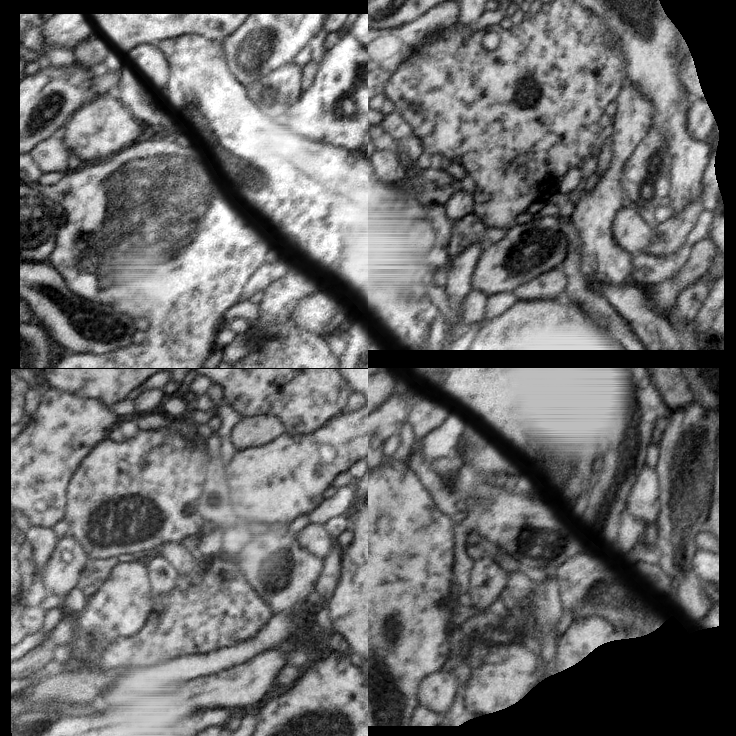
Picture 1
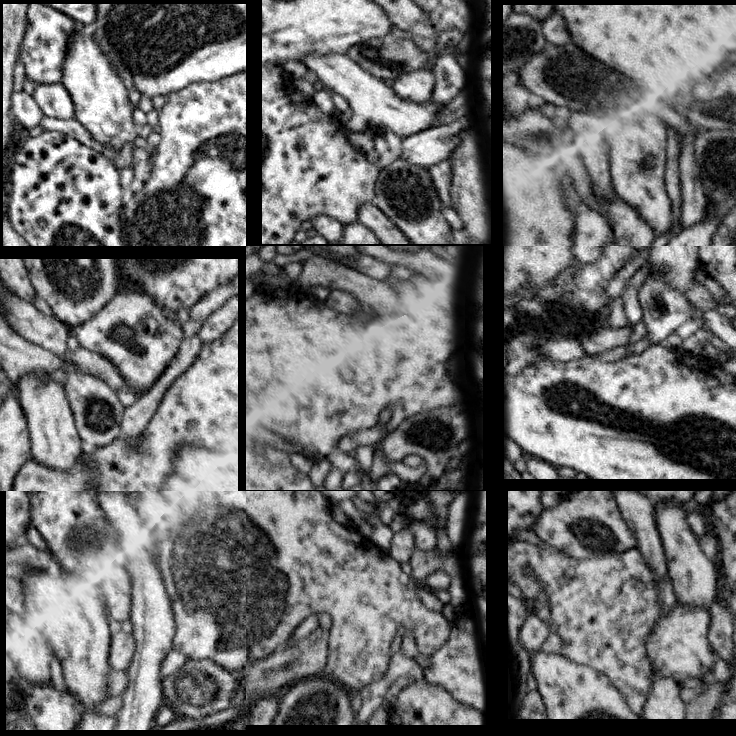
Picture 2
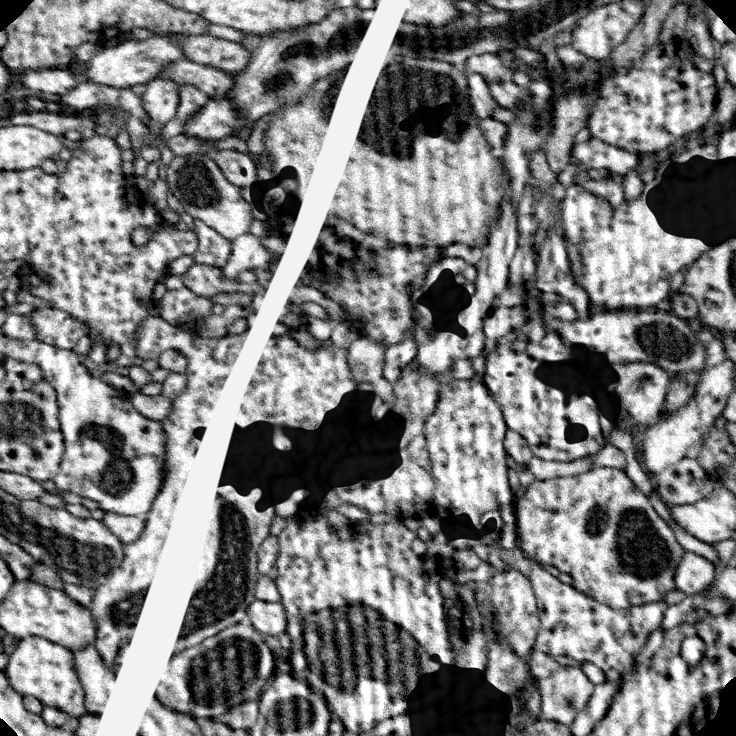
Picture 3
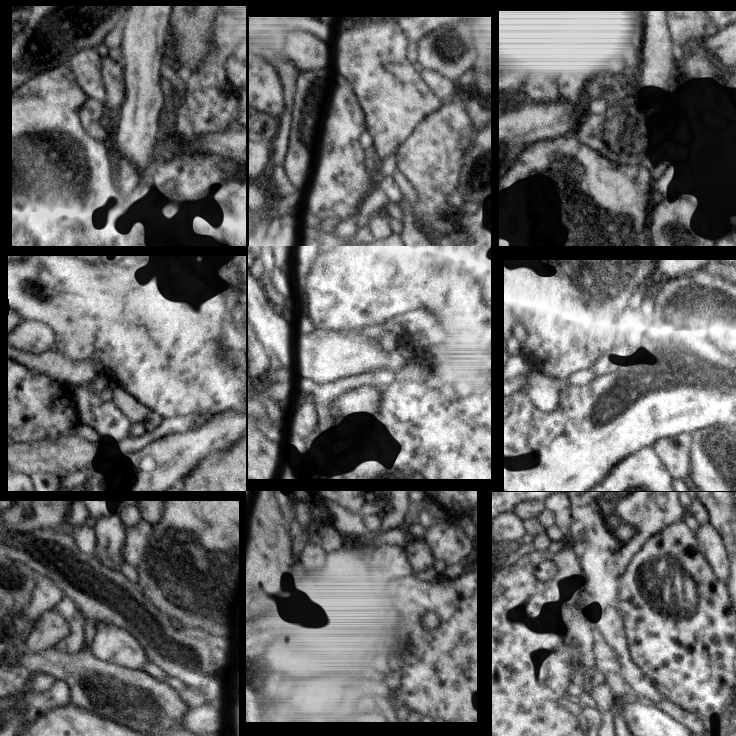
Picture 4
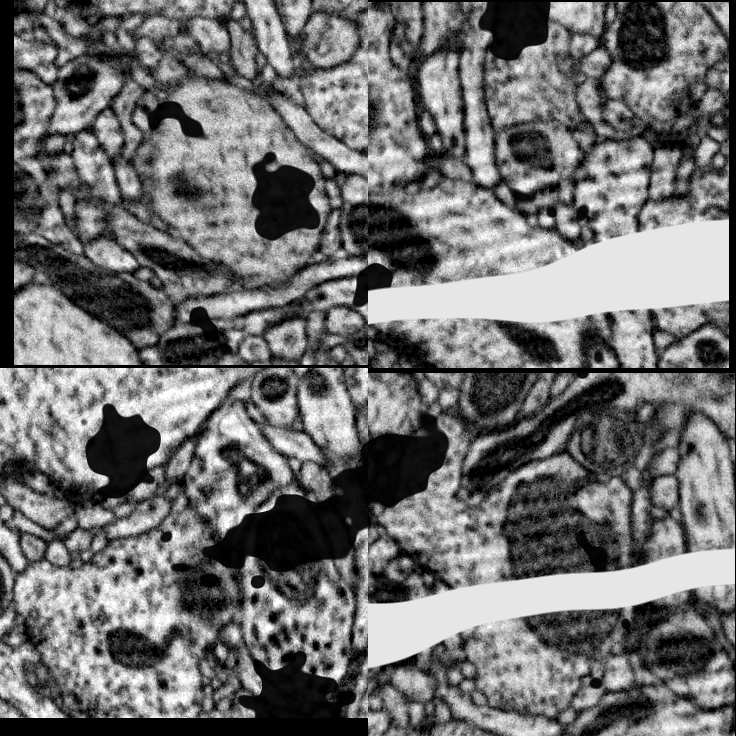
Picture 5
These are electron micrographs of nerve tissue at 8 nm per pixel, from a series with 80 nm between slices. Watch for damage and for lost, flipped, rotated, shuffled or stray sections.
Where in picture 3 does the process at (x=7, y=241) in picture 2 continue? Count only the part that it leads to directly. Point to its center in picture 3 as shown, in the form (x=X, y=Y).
(x=23, y=487)

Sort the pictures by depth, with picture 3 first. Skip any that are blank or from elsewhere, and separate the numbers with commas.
3, 4, 1, 5, 2

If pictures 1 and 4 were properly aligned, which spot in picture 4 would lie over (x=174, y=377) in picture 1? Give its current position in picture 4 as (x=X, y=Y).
(x=396, y=211)

